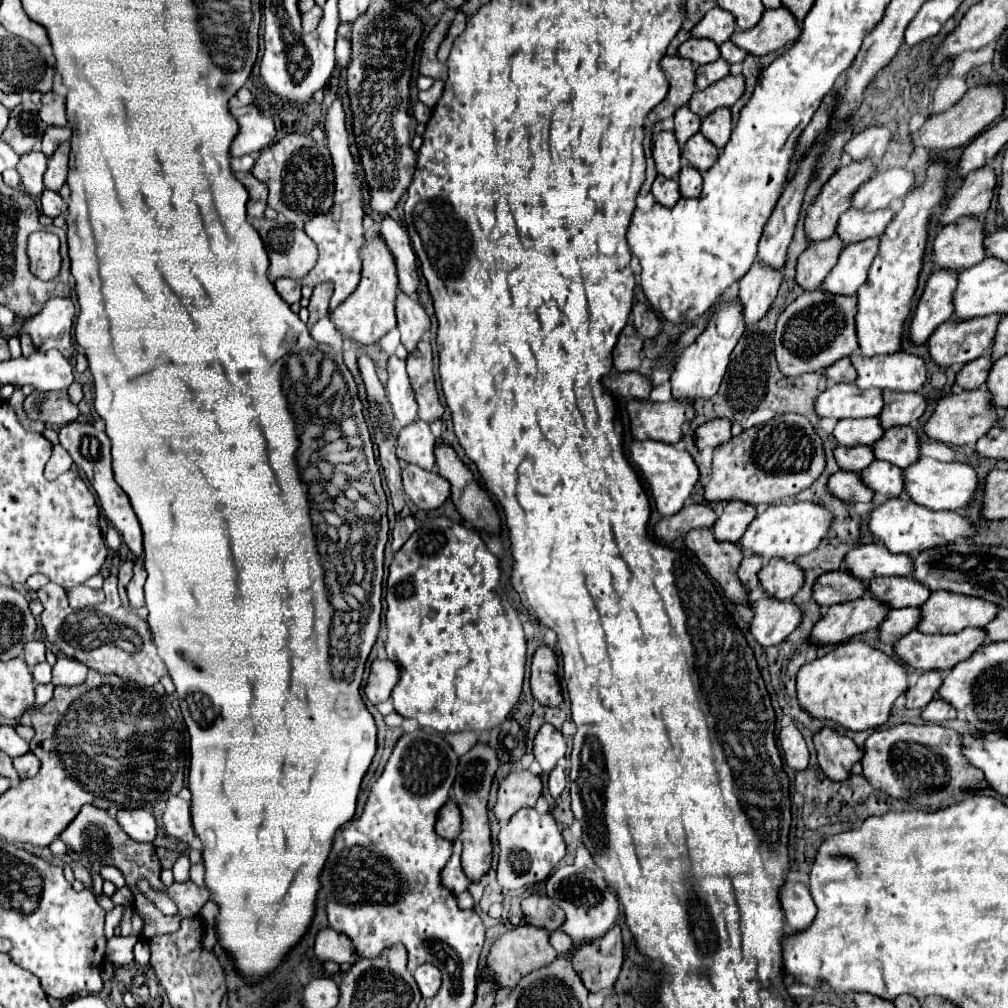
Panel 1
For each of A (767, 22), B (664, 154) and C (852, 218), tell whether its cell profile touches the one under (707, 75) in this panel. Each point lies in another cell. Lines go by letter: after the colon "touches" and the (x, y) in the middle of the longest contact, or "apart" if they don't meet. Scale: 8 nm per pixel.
A: apart
B: apart
C: apart

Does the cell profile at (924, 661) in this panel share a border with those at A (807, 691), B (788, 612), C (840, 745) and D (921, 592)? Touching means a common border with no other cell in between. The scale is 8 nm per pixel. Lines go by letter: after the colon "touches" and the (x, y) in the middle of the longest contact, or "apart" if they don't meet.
A: touches (904, 665)
B: apart
C: apart
D: apart

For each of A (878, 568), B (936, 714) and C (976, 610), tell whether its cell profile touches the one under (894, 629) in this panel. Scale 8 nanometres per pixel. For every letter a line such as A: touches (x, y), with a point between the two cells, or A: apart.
A: apart
B: apart
C: touches (918, 619)

